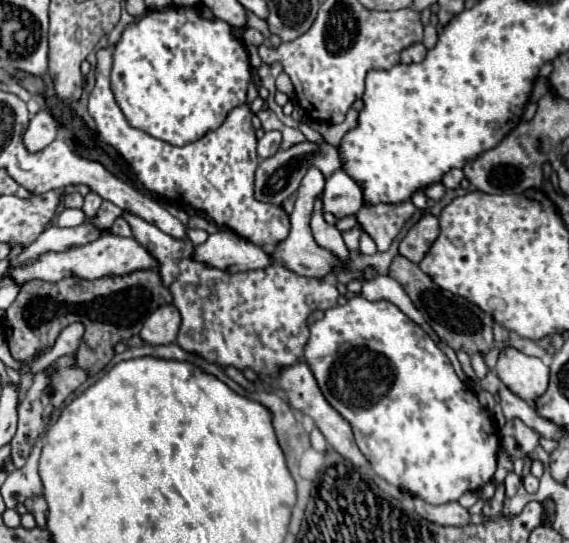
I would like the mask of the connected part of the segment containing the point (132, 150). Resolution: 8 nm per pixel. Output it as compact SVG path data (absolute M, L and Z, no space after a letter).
M108 44L96 52L96 86L88 98L88 112L96 122L100 140L110 144L120 152L120 156L130 162L136 178L154 194L182 200L184 204L202 210L218 226L226 226L248 238L256 246L274 248L290 232L290 216L282 206L272 206L268 202L258 202L254 198L254 172L258 166L256 154L256 130L252 126L250 108L232 108L220 128L210 130L204 138L190 142L186 146L172 146L164 140L152 138L150 134L134 128L124 118L120 106L110 88L110 68L112 68L114 46Z

